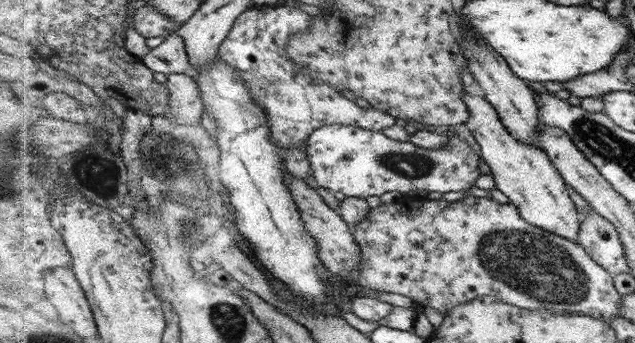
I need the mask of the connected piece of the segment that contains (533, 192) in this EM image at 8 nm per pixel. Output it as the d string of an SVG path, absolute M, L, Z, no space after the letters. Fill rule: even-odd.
M468 93L463 99L470 111L470 118L465 125L477 141L480 156L489 166L496 187L517 207L527 223L577 243L582 227L581 215L568 195L565 179L558 173L546 151L541 146L515 138L487 99Z

